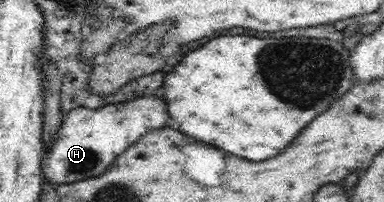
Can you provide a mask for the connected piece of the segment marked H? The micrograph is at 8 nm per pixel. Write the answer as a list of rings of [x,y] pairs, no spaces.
[[[149,95],[125,100],[118,104],[106,104],[97,109],[81,106],[67,113],[54,142],[46,149],[41,167],[44,179],[53,186],[75,183],[81,179],[97,177],[121,155],[129,145],[139,141],[147,131],[165,127],[169,119],[167,105],[163,99]]]

